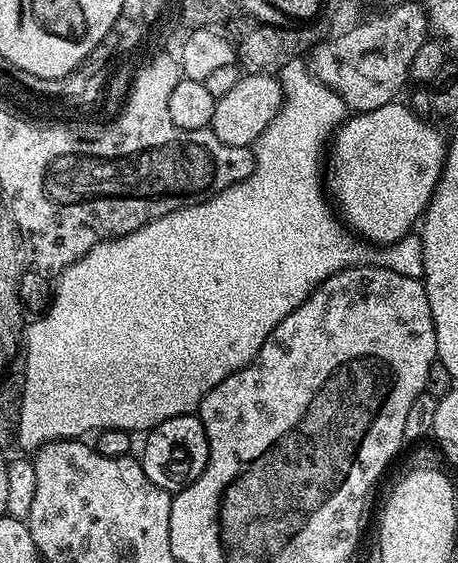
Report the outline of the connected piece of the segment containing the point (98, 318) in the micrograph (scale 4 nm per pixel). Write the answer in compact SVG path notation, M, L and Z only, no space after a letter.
M300 57L289 61L279 70L278 80L283 84L285 98L283 108L277 113L277 117L261 133L258 143L254 144L255 168L253 173L245 181L234 183L229 189L217 193L211 199L197 205L189 205L169 213L165 217L157 217L149 221L141 229L137 229L128 235L122 235L119 239L107 239L99 243L85 257L81 257L73 265L69 265L58 276L53 287L53 298L46 310L46 314L36 318L35 323L25 331L25 381L23 382L23 396L19 406L19 421L17 424L17 443L34 453L40 447L44 447L53 439L79 439L86 431L98 433L105 429L121 429L132 433L146 433L152 427L161 425L161 421L169 421L169 417L186 415L194 412L202 399L212 391L225 377L229 377L234 371L240 371L248 363L255 360L255 355L265 345L269 333L293 309L297 309L308 299L312 291L317 290L330 275L336 275L338 271L344 271L346 267L384 267L393 273L403 275L412 274L413 268L403 263L407 255L403 252L402 242L390 245L372 245L356 237L340 220L325 194L325 152L332 142L333 136L343 120L348 118L349 108L347 102L337 94L334 89L327 87L320 79L313 75L306 58Z

